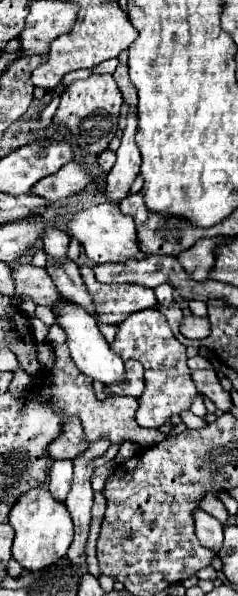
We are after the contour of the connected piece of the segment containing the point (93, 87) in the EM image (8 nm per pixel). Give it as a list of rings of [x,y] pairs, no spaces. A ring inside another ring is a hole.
[[[88,76],[86,80],[76,80],[60,98],[60,106],[54,114],[54,124],[62,124],[76,138],[76,144],[86,152],[86,156],[98,156],[108,148],[118,128],[118,114],[122,108],[122,94],[112,78],[106,76]]]

